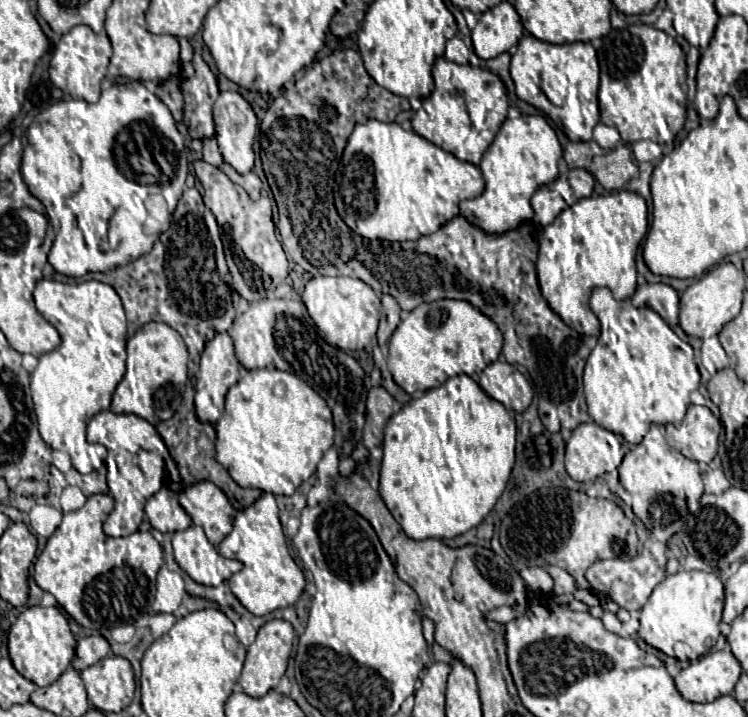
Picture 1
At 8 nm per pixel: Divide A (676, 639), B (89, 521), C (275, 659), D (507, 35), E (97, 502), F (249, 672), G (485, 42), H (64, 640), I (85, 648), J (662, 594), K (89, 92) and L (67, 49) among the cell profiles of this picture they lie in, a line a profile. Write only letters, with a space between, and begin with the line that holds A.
A J
B E
C F
D G
H
I
K L

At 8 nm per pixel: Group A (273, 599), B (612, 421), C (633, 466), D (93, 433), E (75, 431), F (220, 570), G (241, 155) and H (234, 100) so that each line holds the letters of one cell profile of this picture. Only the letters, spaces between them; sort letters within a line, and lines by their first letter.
A
B
C
D
E
F
G H

